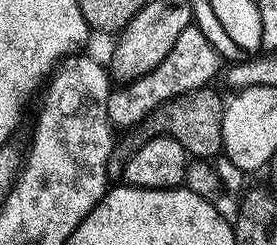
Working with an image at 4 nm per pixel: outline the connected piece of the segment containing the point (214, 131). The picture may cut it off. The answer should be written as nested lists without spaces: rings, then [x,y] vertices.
[[[202,86],[199,90],[190,90],[189,92],[185,92],[181,96],[177,96],[173,100],[169,100],[165,104],[161,104],[159,107],[156,108],[153,112],[149,112],[149,116],[145,116],[145,120],[141,120],[136,126],[128,126],[126,129],[122,131],[123,134],[114,139],[111,144],[111,151],[109,152],[109,160],[107,161],[107,181],[108,183],[115,184],[120,181],[123,177],[123,173],[125,172],[125,164],[129,164],[129,160],[133,157],[133,152],[137,152],[141,148],[141,144],[149,144],[149,140],[153,140],[154,138],[172,138],[173,140],[177,140],[177,144],[181,144],[187,150],[188,155],[194,156],[196,159],[199,160],[211,160],[214,159],[214,154],[217,155],[223,149],[223,137],[221,136],[221,120],[223,119],[223,108],[225,105],[225,98],[222,98],[221,95],[215,91],[215,88],[211,86]]]

